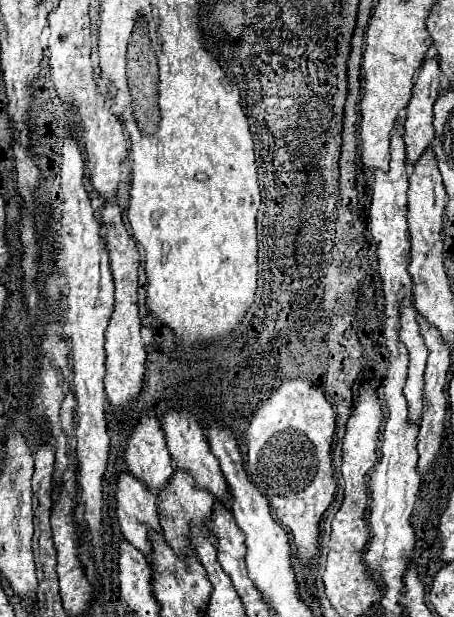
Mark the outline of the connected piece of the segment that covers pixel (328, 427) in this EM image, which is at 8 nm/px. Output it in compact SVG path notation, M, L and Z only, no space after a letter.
M289 379L287 387L277 389L255 413L247 433L247 473L255 487L259 491L265 491L275 517L283 527L287 527L293 535L293 541L297 545L297 557L303 565L311 561L311 557L317 553L317 535L319 535L319 519L325 513L325 509L333 501L333 493L337 487L337 481L333 477L331 467L331 441L335 431L335 411L325 399L323 391L305 379Z

